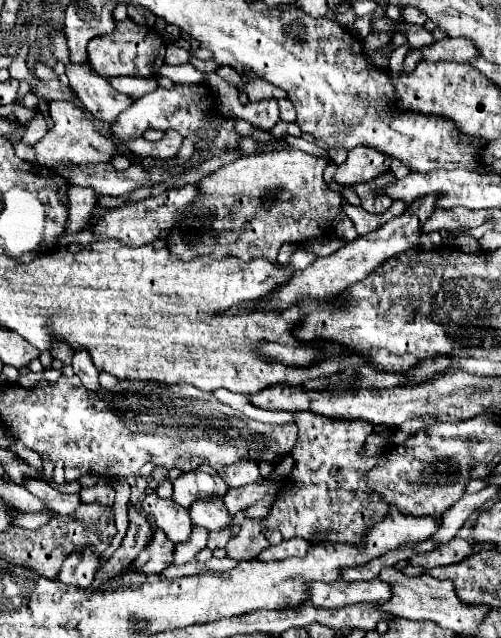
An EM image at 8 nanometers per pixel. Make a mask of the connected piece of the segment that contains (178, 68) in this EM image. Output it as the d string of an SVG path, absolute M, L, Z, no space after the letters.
M191 63L185 65L163 65L157 77L169 77L173 83L205 83L205 75L197 71Z

